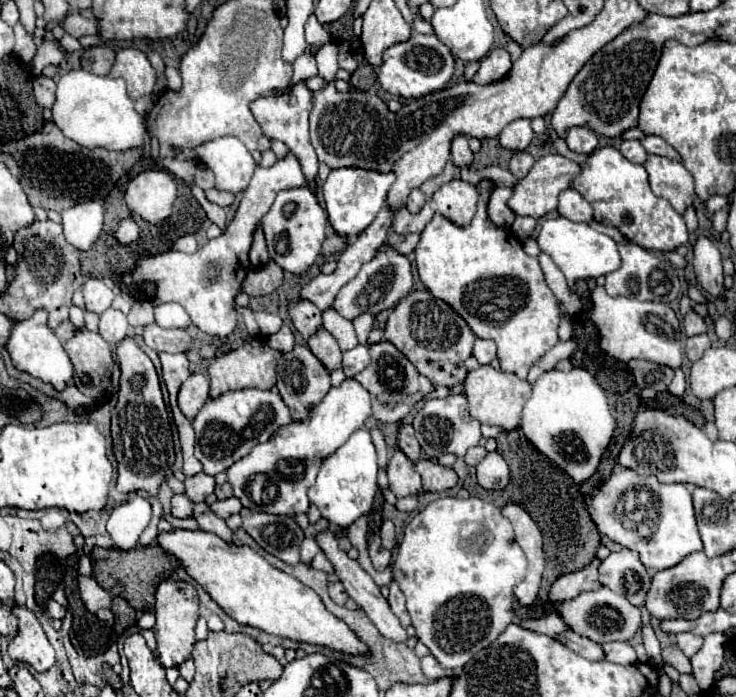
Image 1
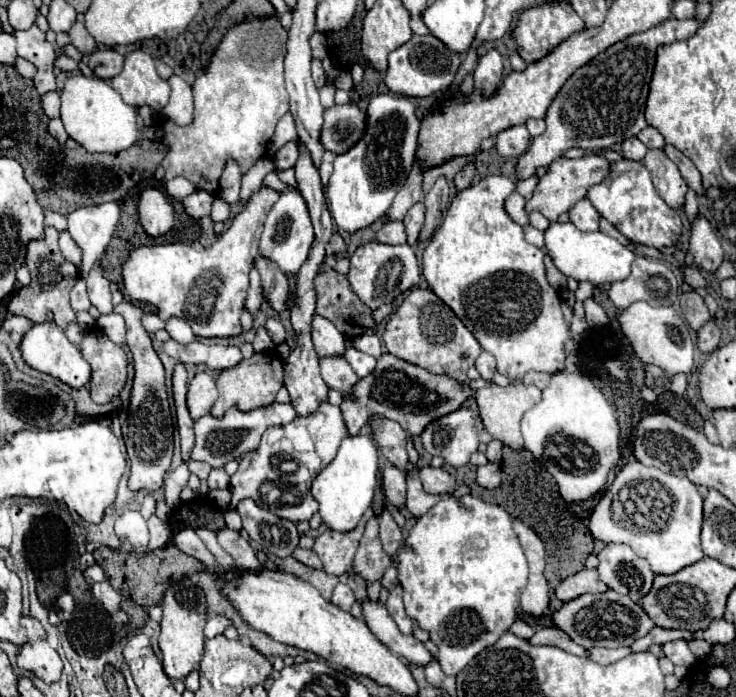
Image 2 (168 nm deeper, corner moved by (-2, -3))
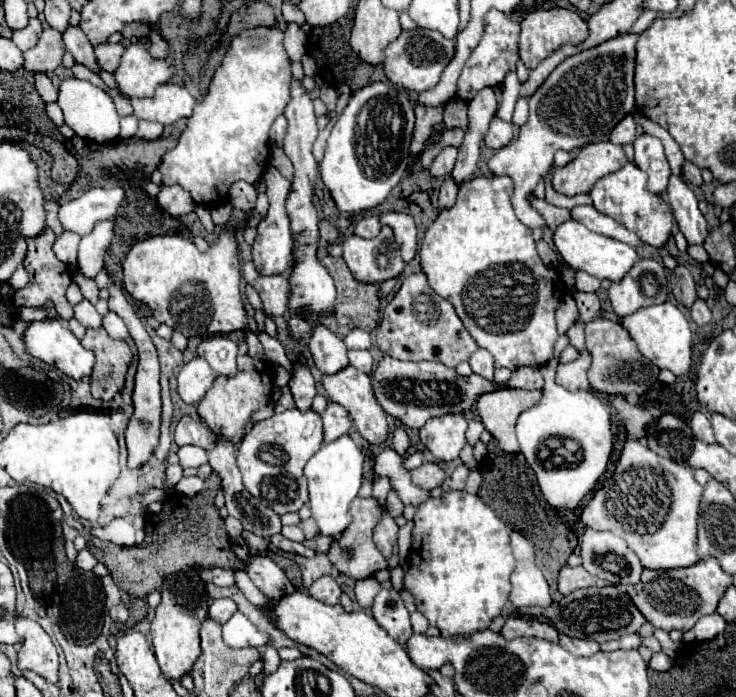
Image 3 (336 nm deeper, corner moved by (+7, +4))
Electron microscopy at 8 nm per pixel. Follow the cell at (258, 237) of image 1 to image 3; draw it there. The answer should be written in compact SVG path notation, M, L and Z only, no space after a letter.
M245 262L243 266L243 278L249 286L253 286L263 302L267 316L289 316L287 300L289 300L289 280L283 278L283 274L261 274L253 262Z

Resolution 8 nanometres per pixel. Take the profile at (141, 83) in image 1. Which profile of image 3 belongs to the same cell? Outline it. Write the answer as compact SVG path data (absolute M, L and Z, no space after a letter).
M131 44L125 48L113 76L121 94L129 98L149 98L159 84L171 80L173 68L167 66L165 60L153 58L143 46Z

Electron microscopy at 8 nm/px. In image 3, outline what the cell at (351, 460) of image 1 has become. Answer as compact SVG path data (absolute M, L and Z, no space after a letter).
M341 436L329 444L323 444L321 450L307 462L305 476L309 480L309 506L321 534L337 536L351 524L349 504L357 496L363 482L363 454L351 436Z

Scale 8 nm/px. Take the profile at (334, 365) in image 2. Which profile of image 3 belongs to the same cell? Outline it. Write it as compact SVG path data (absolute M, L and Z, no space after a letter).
M345 366L345 368L341 368L335 374L323 374L323 388L325 388L327 396L333 402L337 402L337 404L341 404L341 406L347 408L347 412L349 412L355 428L359 430L359 434L369 444L383 444L389 438L391 430L389 430L389 424L387 424L387 414L377 404L373 392L371 392L371 378L367 374L359 372L353 366Z

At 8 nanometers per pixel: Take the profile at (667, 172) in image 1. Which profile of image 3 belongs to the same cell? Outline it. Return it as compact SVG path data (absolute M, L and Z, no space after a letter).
M643 134L643 136L637 136L633 146L635 146L635 164L641 170L645 170L649 176L647 188L653 194L663 194L667 190L671 168L665 158L661 140L655 136Z

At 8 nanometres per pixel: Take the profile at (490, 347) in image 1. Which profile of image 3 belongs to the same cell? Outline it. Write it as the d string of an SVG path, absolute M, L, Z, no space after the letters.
M477 348L477 350L471 354L469 364L471 364L471 368L473 368L475 374L479 374L479 376L483 376L483 378L487 378L487 380L493 378L493 370L495 370L495 366L493 366L493 356L491 356L487 350Z

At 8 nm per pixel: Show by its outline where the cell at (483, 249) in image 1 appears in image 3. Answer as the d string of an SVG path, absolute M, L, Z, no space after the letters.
M477 176L473 180L465 180L459 186L457 202L451 208L441 210L427 228L419 246L419 258L429 286L455 306L467 332L481 348L493 354L495 368L539 368L553 358L553 346L559 338L555 328L555 308L565 296L565 284L561 276L547 268L537 256L531 230L517 220L511 208L511 192L513 180L509 176Z

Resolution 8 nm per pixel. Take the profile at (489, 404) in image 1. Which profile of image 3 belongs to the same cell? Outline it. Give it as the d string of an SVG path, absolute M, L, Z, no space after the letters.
M499 388L477 398L477 412L485 428L497 440L499 448L505 452L519 452L519 444L515 438L515 420L523 408L531 408L531 404L539 402L539 390L515 390L515 388Z

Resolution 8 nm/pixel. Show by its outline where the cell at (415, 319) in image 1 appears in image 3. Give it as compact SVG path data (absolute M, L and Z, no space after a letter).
M423 272L407 276L399 292L385 306L381 322L377 326L377 346L383 354L397 360L437 360L447 368L455 368L461 360L469 360L471 352L479 348L455 314L451 302L429 288Z

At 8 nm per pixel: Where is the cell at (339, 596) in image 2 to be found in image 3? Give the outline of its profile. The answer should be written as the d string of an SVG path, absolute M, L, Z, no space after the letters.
M323 576L315 580L315 584L309 588L309 594L325 604L339 604L339 598L343 592L341 592L341 586L331 576Z

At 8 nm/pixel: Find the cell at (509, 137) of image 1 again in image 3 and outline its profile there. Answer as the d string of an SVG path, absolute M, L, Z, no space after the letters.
M493 118L489 124L489 130L485 134L485 146L491 150L499 150L499 148L507 146L511 140L513 140L513 124Z

